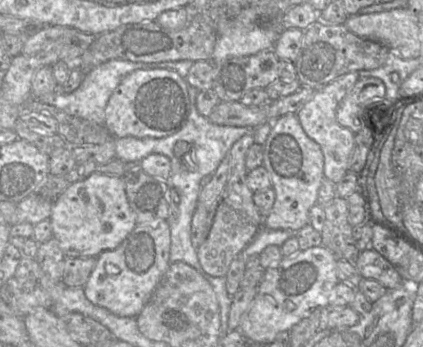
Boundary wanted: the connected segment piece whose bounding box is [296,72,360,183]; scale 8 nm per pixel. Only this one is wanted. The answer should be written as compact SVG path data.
M349 72L340 76L325 87L317 90L308 103L296 113L305 133L321 147L324 155L325 178L335 183L338 183L348 171L349 159L354 149L355 140L355 133L339 124L336 112L343 98L359 79L358 72Z

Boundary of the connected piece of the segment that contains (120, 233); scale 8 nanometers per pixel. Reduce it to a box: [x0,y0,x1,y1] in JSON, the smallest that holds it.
[50,173,137,257]

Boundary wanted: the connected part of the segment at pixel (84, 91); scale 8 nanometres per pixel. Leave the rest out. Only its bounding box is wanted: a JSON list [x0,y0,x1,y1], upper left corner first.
[37,60,194,124]

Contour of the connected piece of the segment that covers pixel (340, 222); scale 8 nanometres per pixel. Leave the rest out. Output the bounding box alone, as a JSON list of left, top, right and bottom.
[321,196,360,261]

